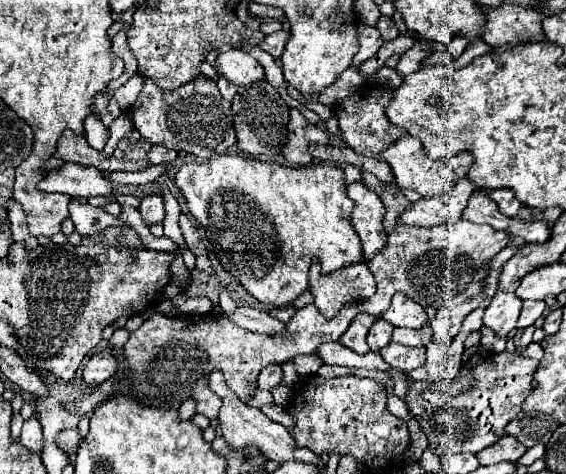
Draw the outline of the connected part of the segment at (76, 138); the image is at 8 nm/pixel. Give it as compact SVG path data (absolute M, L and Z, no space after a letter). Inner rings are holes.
M66 131L60 135L54 157L62 161L80 163L80 165L90 165L102 171L142 171L144 169L136 161L118 161L114 155L104 157L102 151L96 151L86 143L84 135L74 135L72 131Z

